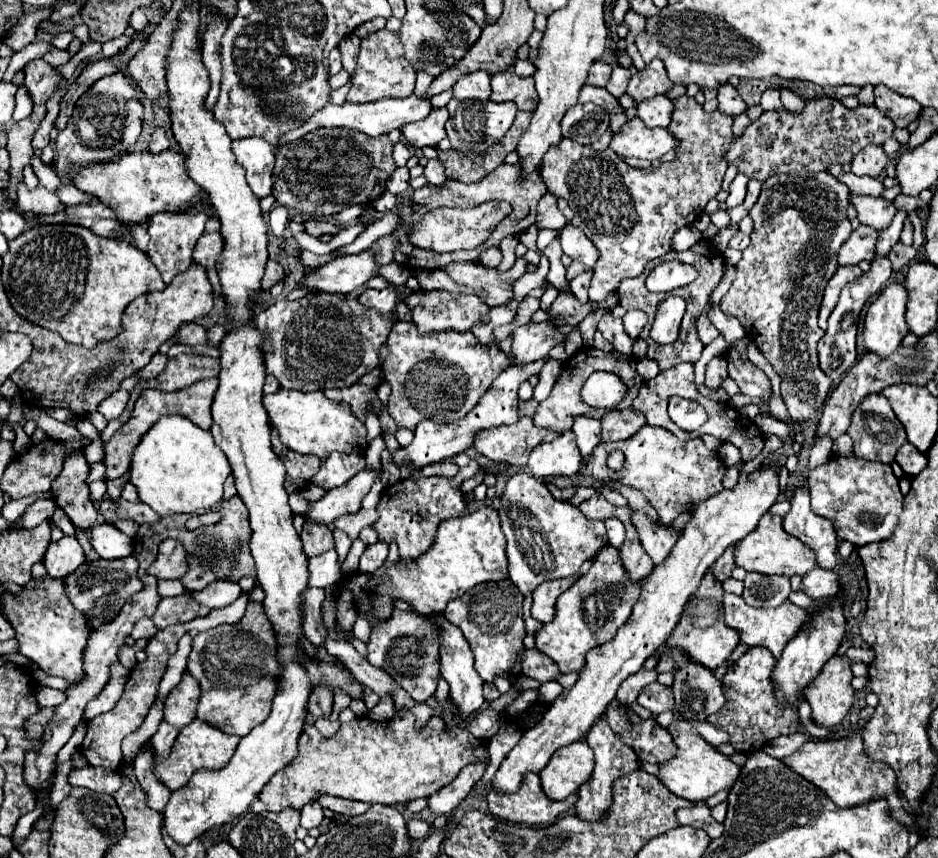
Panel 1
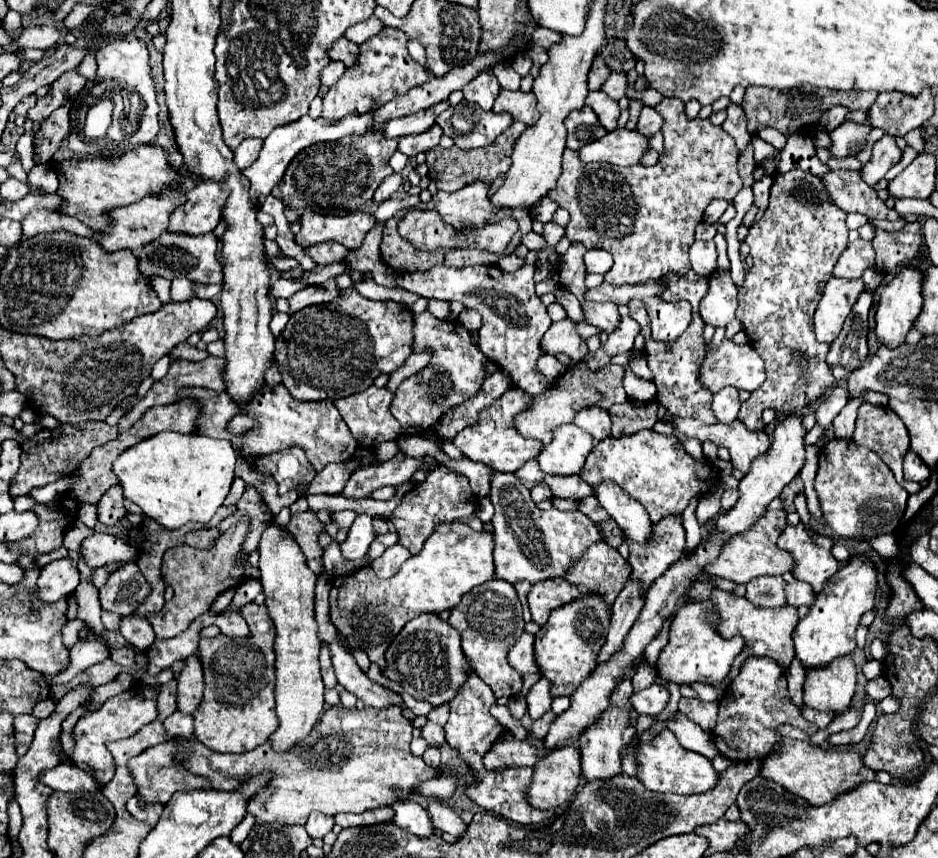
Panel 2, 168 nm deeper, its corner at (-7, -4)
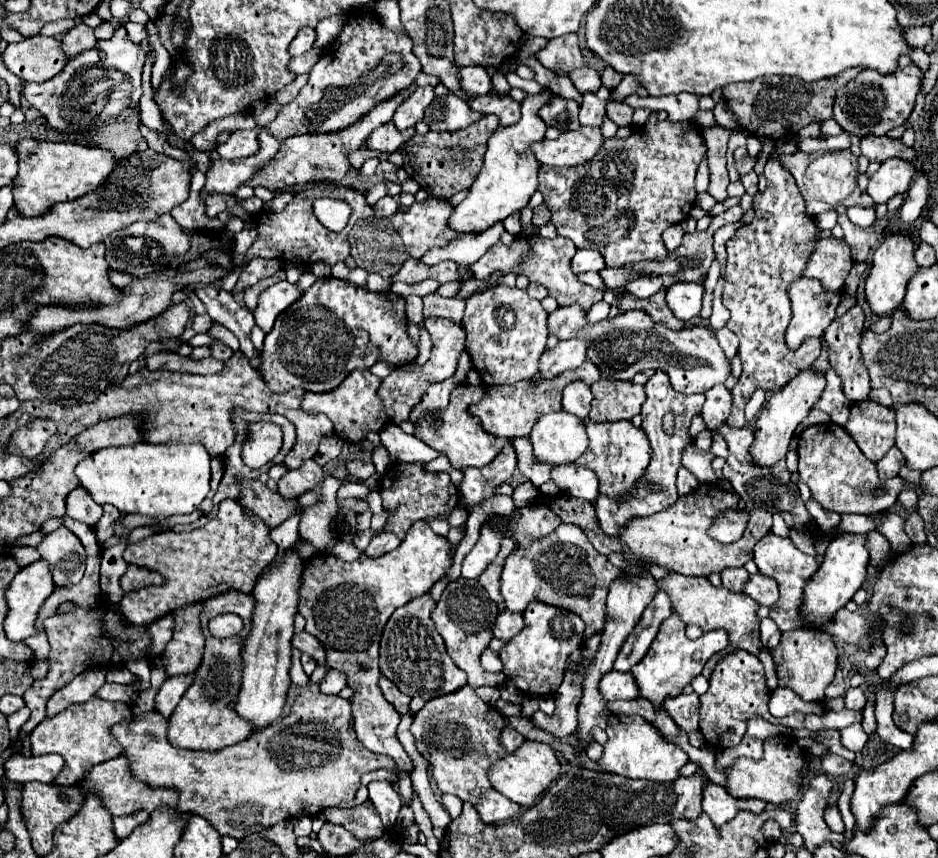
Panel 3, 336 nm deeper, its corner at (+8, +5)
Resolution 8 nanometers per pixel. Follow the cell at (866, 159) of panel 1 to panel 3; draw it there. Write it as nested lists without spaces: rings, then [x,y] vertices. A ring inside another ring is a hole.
[[[868,135],[860,139],[860,153],[868,157],[868,161],[886,161],[890,157],[900,157],[900,159],[914,159],[914,149],[906,147],[900,139],[890,139],[890,137],[876,137]]]

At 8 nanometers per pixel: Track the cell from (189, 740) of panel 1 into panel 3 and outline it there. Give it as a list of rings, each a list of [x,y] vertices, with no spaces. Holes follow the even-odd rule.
[[[114,757],[110,761],[104,761],[100,765],[94,765],[92,771],[80,781],[80,787],[84,789],[84,793],[88,795],[90,791],[98,793],[104,799],[104,805],[110,809],[112,815],[130,815],[138,809],[144,809],[148,813],[152,813],[160,803],[166,803],[168,807],[178,805],[178,793],[176,789],[152,789],[150,785],[144,785],[142,781],[136,781],[136,777],[132,777],[132,769],[128,769],[128,759],[126,757]]]

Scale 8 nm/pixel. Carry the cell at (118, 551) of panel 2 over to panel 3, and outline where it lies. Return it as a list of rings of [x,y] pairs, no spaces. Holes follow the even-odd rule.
[[[60,527],[44,537],[38,545],[42,559],[50,563],[54,585],[80,583],[86,569],[86,553],[80,539],[66,527]]]

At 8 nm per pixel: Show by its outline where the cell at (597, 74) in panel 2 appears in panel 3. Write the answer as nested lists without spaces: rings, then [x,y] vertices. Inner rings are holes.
[[[572,33],[568,37],[552,39],[546,45],[546,49],[536,53],[536,57],[540,59],[540,63],[544,67],[548,67],[552,71],[556,69],[562,75],[568,75],[572,69],[584,67],[584,57],[582,57],[582,51],[578,47],[576,33]]]

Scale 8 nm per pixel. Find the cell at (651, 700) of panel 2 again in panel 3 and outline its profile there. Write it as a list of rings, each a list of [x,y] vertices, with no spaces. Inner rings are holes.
[[[610,671],[602,677],[600,693],[608,701],[616,701],[616,699],[630,701],[630,699],[640,697],[640,691],[636,689],[636,679],[630,673],[620,673],[620,671]]]

